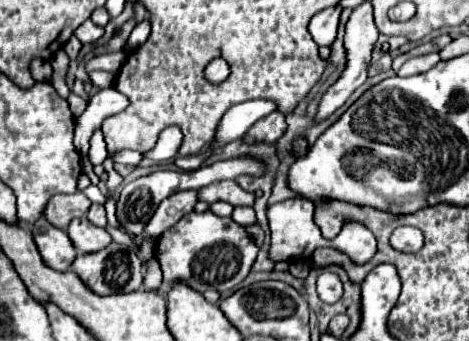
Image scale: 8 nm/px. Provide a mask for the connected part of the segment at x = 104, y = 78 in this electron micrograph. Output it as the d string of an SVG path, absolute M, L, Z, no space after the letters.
M91 72L89 76L91 76L91 82L93 82L95 86L107 88L107 86L113 86L117 72Z

